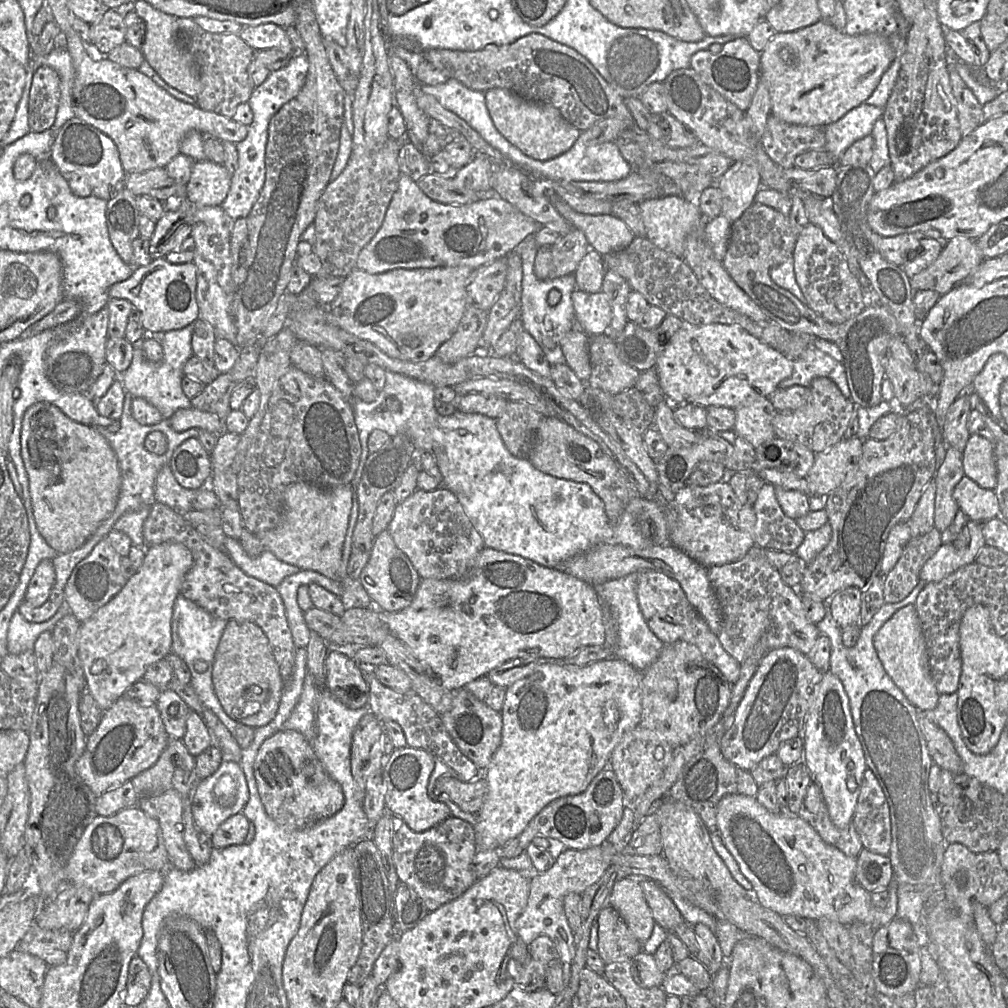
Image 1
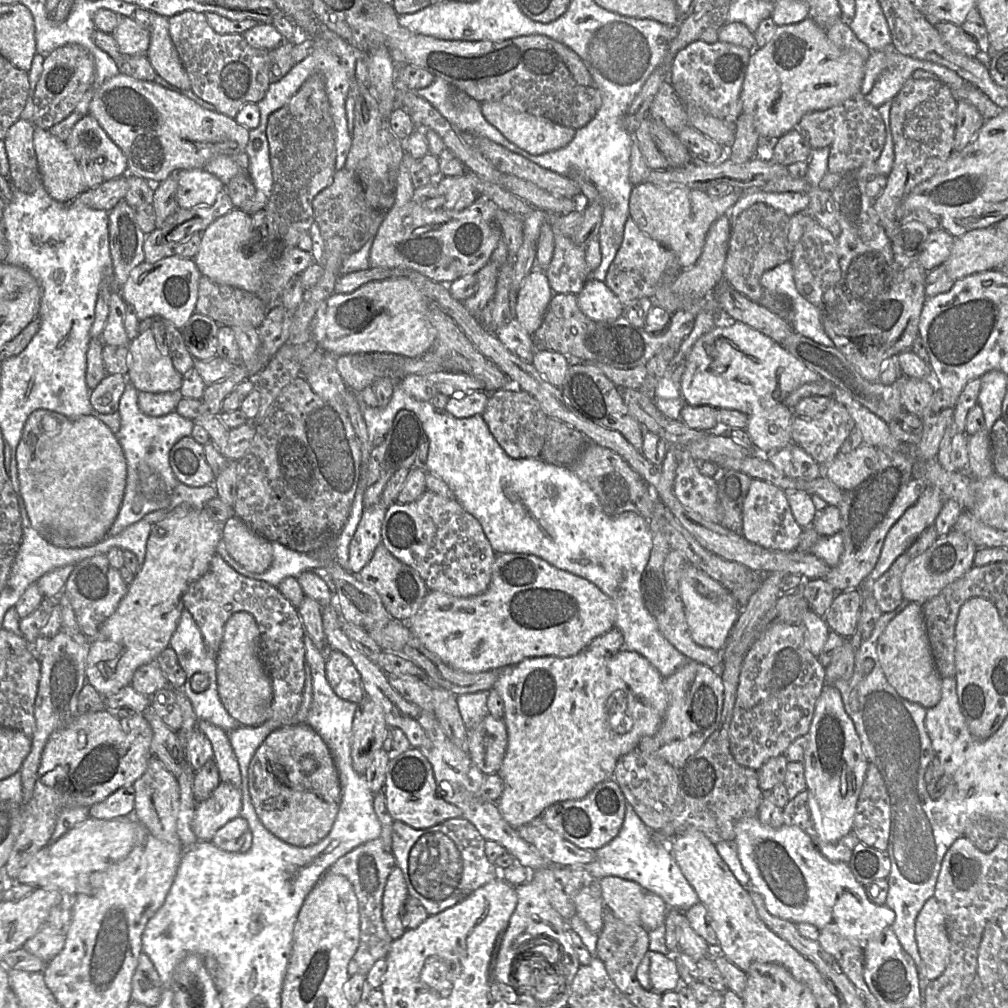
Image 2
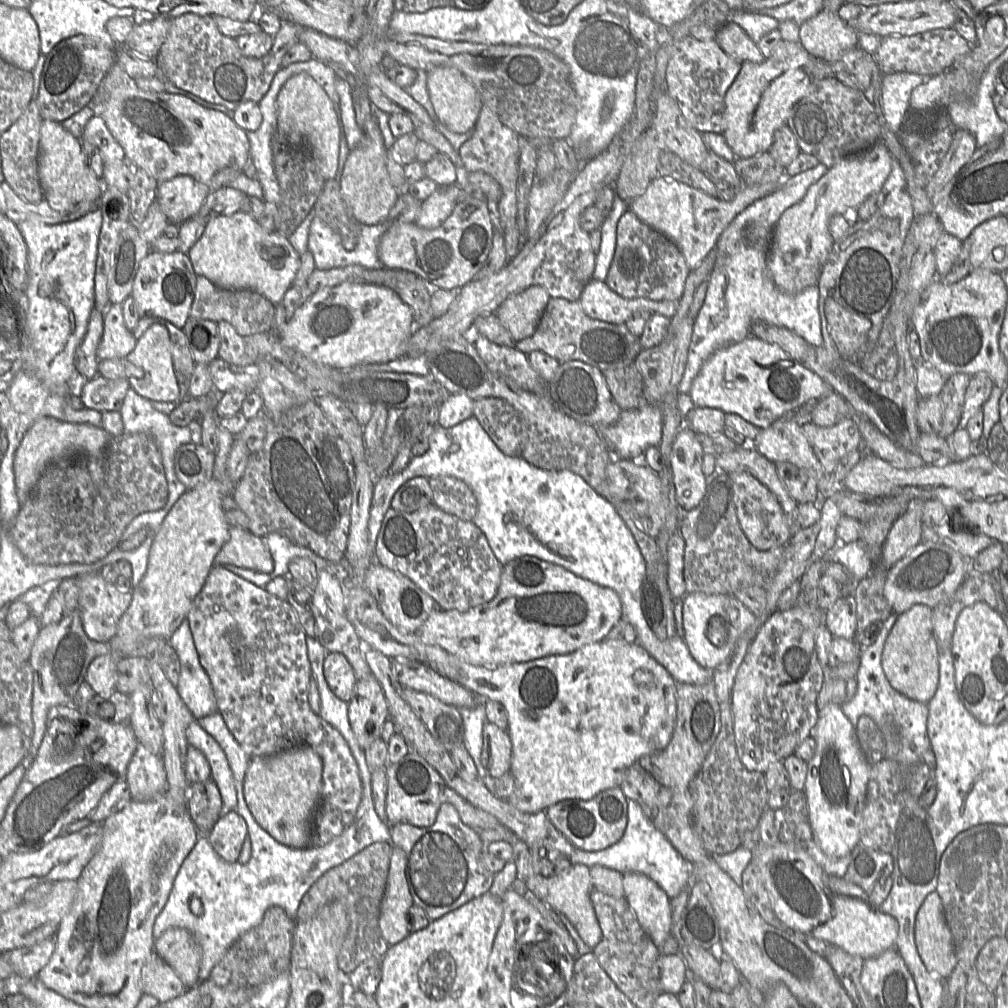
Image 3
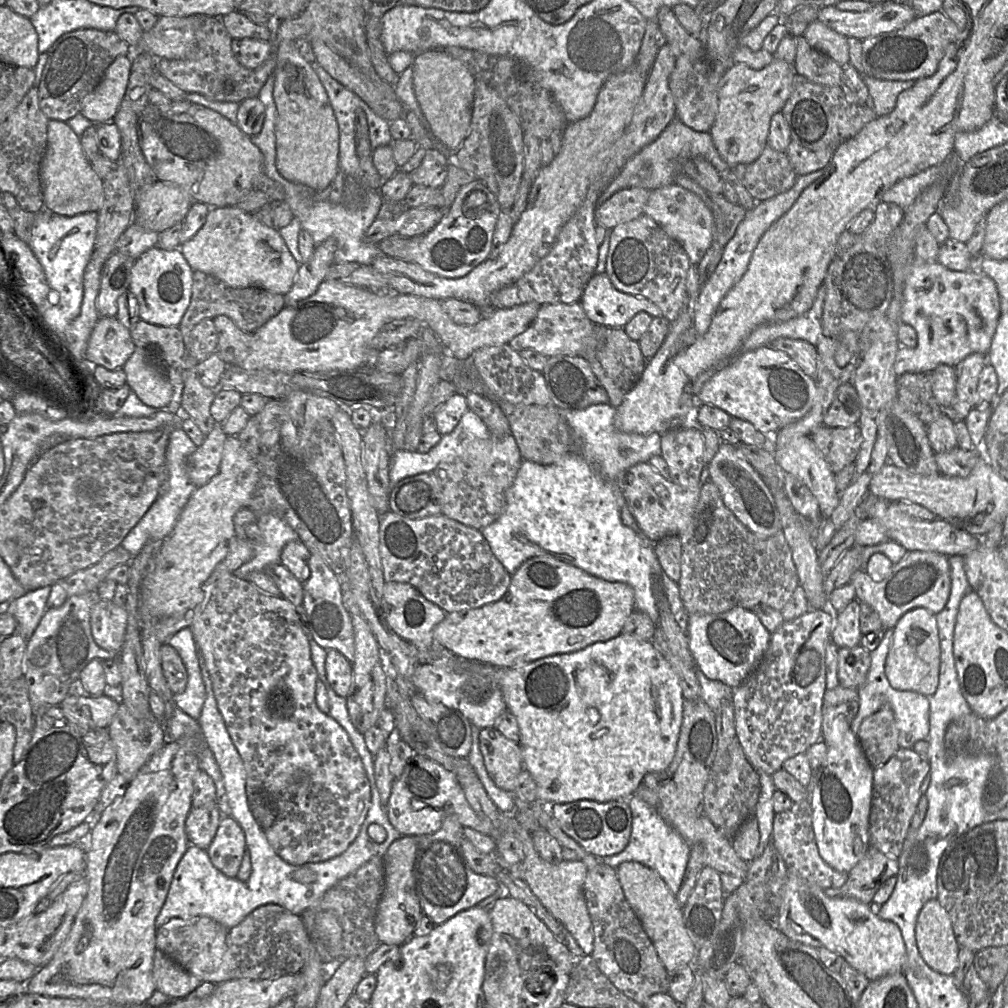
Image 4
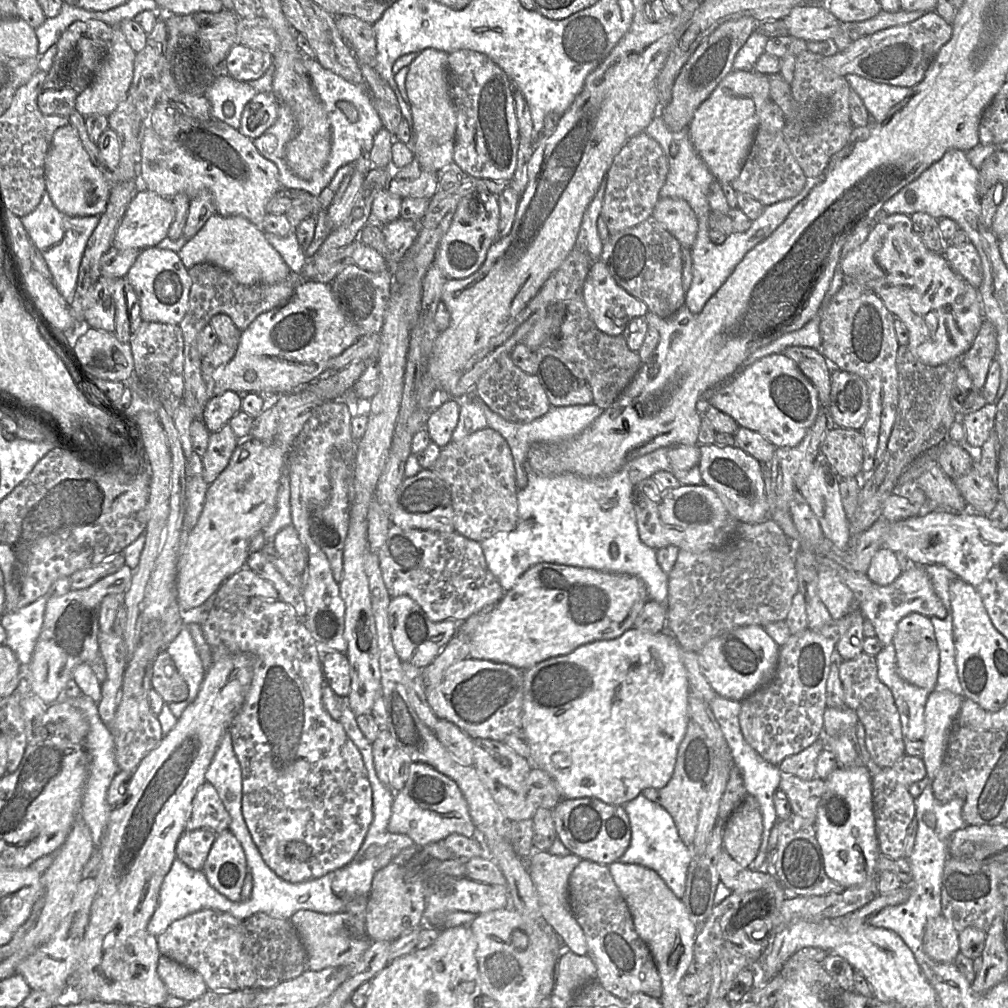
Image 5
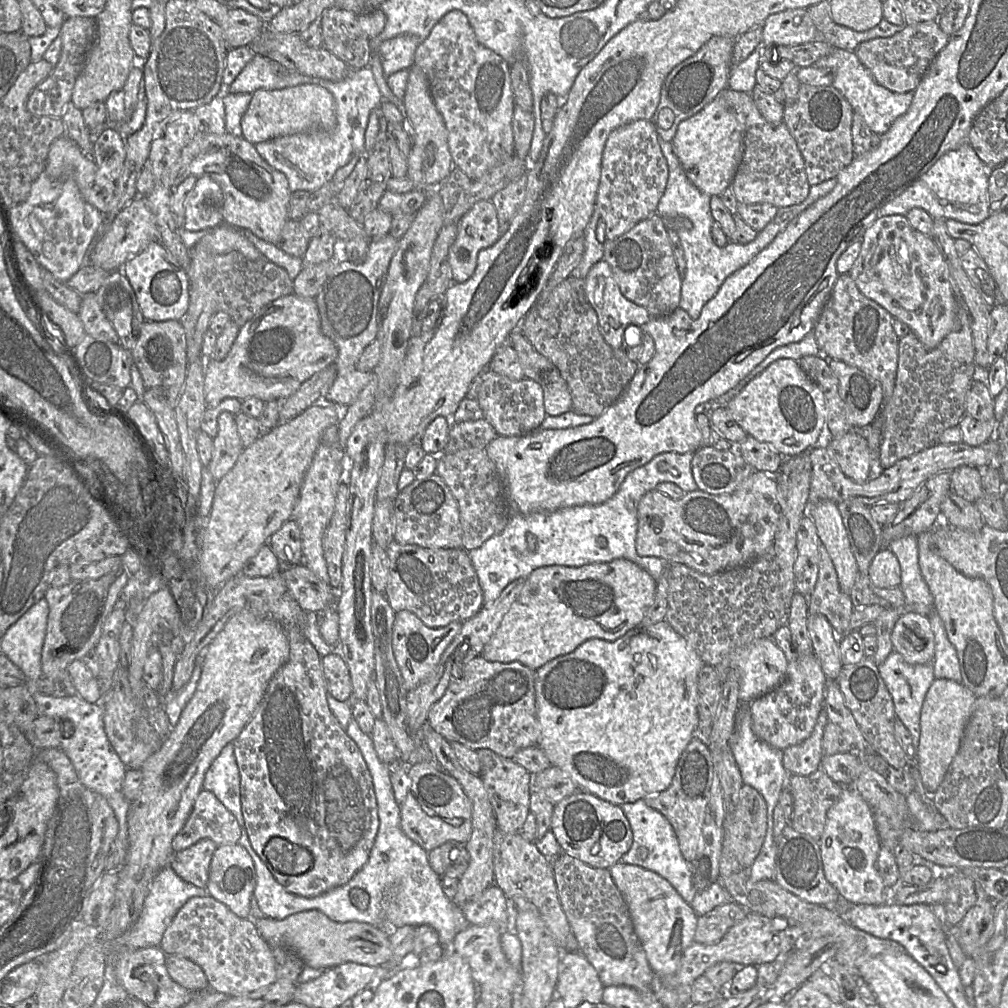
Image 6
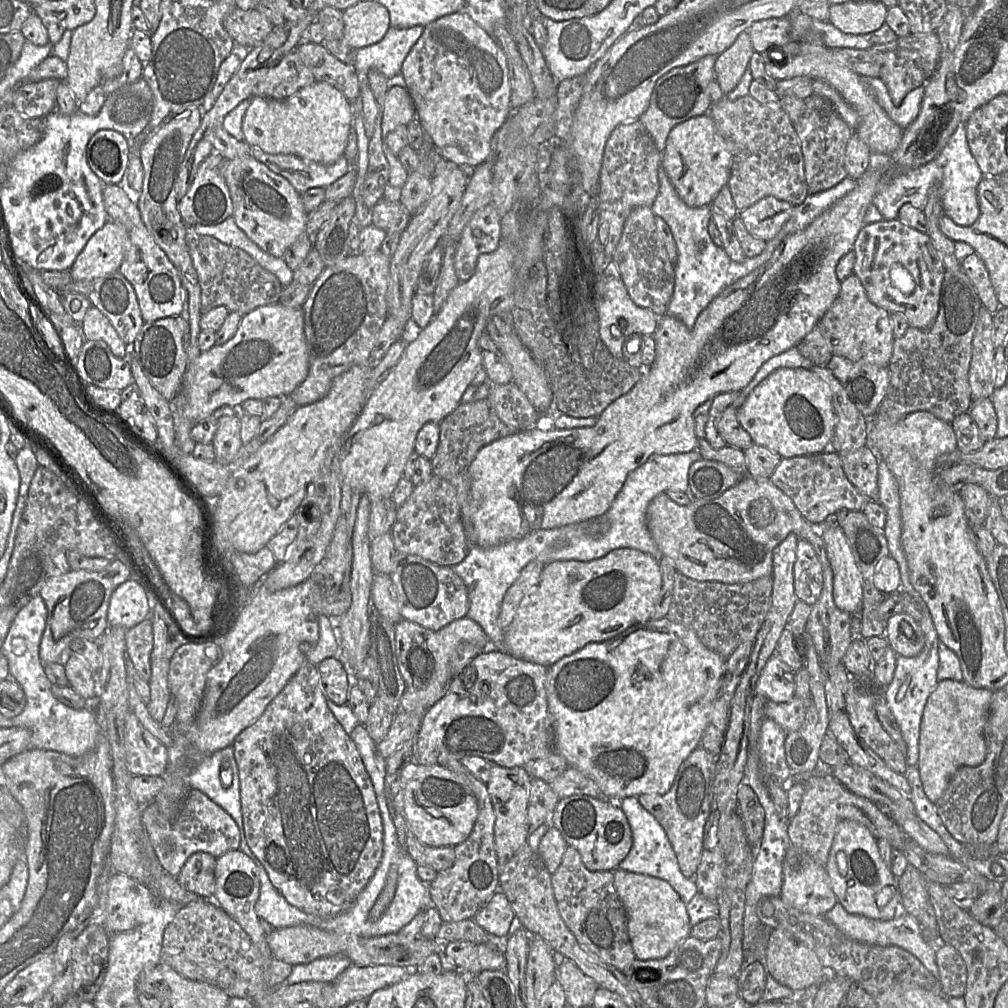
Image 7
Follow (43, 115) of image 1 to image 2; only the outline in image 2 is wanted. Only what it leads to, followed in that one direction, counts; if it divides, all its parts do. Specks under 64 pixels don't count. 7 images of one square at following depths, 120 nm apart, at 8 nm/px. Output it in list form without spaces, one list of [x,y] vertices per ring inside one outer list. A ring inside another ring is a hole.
[[[67,44],[55,49],[43,63],[42,73],[36,84],[33,103],[35,127],[49,129],[68,117],[95,78],[94,60],[86,48],[78,44]]]

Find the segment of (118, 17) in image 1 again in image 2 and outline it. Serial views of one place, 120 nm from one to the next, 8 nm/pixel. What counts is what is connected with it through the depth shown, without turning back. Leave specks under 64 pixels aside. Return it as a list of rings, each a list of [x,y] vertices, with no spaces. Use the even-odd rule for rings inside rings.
[[[122,16],[111,34],[123,55],[146,55],[150,45],[150,31],[139,26],[132,17]]]

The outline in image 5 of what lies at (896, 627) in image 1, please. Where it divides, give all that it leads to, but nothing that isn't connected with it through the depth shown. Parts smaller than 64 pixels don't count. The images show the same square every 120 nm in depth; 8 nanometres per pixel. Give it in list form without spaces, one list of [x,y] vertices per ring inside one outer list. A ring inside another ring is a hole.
[[[917,612],[903,617],[897,625],[892,643],[895,647],[897,670],[900,677],[908,683],[927,689],[930,692],[935,690],[940,652],[930,617]]]

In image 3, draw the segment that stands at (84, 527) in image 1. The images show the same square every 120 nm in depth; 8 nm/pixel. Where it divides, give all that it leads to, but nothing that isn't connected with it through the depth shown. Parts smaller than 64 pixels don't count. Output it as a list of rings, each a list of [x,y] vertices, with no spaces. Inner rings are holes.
[[[50,416],[37,418],[26,431],[14,455],[14,475],[20,507],[24,505],[47,465],[77,456],[102,458],[111,436],[102,428],[87,423],[70,423]]]

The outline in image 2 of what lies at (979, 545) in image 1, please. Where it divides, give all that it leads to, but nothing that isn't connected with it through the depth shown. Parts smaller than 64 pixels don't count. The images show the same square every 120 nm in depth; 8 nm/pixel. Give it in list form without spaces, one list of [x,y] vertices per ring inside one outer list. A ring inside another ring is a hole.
[[[955,529],[944,537],[938,537],[924,553],[907,564],[901,578],[903,598],[910,603],[924,604],[935,597],[947,585],[959,579],[974,566],[977,549],[971,539]]]

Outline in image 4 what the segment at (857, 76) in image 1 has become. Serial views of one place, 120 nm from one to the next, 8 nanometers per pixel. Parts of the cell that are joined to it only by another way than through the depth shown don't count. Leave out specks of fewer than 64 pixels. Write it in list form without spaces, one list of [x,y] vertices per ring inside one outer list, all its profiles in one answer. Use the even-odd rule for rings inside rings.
[[[774,58],[762,69],[732,64],[718,85],[718,110],[709,133],[722,159],[734,168],[757,159],[768,145],[771,118],[781,112],[792,90],[794,64]]]

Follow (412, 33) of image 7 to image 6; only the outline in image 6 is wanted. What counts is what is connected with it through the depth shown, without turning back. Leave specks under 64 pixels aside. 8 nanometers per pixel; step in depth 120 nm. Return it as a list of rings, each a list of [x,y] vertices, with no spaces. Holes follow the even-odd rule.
[[[410,34],[399,35],[382,42],[377,52],[381,57],[385,75],[390,76],[414,65],[414,54],[420,42],[418,37]]]

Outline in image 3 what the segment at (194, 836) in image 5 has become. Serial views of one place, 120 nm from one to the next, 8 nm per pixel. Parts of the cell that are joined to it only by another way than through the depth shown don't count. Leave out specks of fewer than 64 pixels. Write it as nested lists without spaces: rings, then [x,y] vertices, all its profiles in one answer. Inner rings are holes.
[[[212,778],[191,785],[189,814],[200,835],[207,835],[223,808],[221,794]]]

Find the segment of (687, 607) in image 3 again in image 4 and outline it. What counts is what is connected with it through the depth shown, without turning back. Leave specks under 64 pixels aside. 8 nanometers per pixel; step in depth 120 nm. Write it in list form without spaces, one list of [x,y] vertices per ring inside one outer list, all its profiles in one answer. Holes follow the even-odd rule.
[[[736,607],[720,614],[689,615],[687,637],[689,651],[698,669],[707,678],[736,688],[763,659],[771,633],[754,612]]]

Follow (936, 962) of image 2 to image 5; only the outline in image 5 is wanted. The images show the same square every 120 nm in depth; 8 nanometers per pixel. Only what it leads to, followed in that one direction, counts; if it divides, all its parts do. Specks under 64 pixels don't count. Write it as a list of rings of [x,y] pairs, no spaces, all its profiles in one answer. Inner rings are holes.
[[[939,915],[926,923],[923,949],[936,962],[954,963],[960,953],[959,934],[945,916]]]

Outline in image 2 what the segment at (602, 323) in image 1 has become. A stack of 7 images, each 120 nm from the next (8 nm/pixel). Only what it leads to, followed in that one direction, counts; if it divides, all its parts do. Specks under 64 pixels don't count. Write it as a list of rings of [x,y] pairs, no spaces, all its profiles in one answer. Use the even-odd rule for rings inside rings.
[[[590,276],[577,294],[580,310],[591,320],[609,322],[625,315],[626,307],[604,281]]]

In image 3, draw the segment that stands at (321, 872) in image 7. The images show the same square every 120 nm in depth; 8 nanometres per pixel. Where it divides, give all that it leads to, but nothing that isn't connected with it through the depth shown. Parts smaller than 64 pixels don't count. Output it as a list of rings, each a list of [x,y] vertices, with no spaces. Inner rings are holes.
[[[214,565],[194,598],[186,619],[200,663],[210,678],[218,712],[248,757],[271,756],[305,745],[320,756],[323,763],[322,793],[313,818],[310,847],[324,846],[341,835],[353,822],[362,798],[360,773],[341,733],[310,707],[308,696],[312,671],[306,634],[293,607],[286,600],[270,594],[224,566]]]

